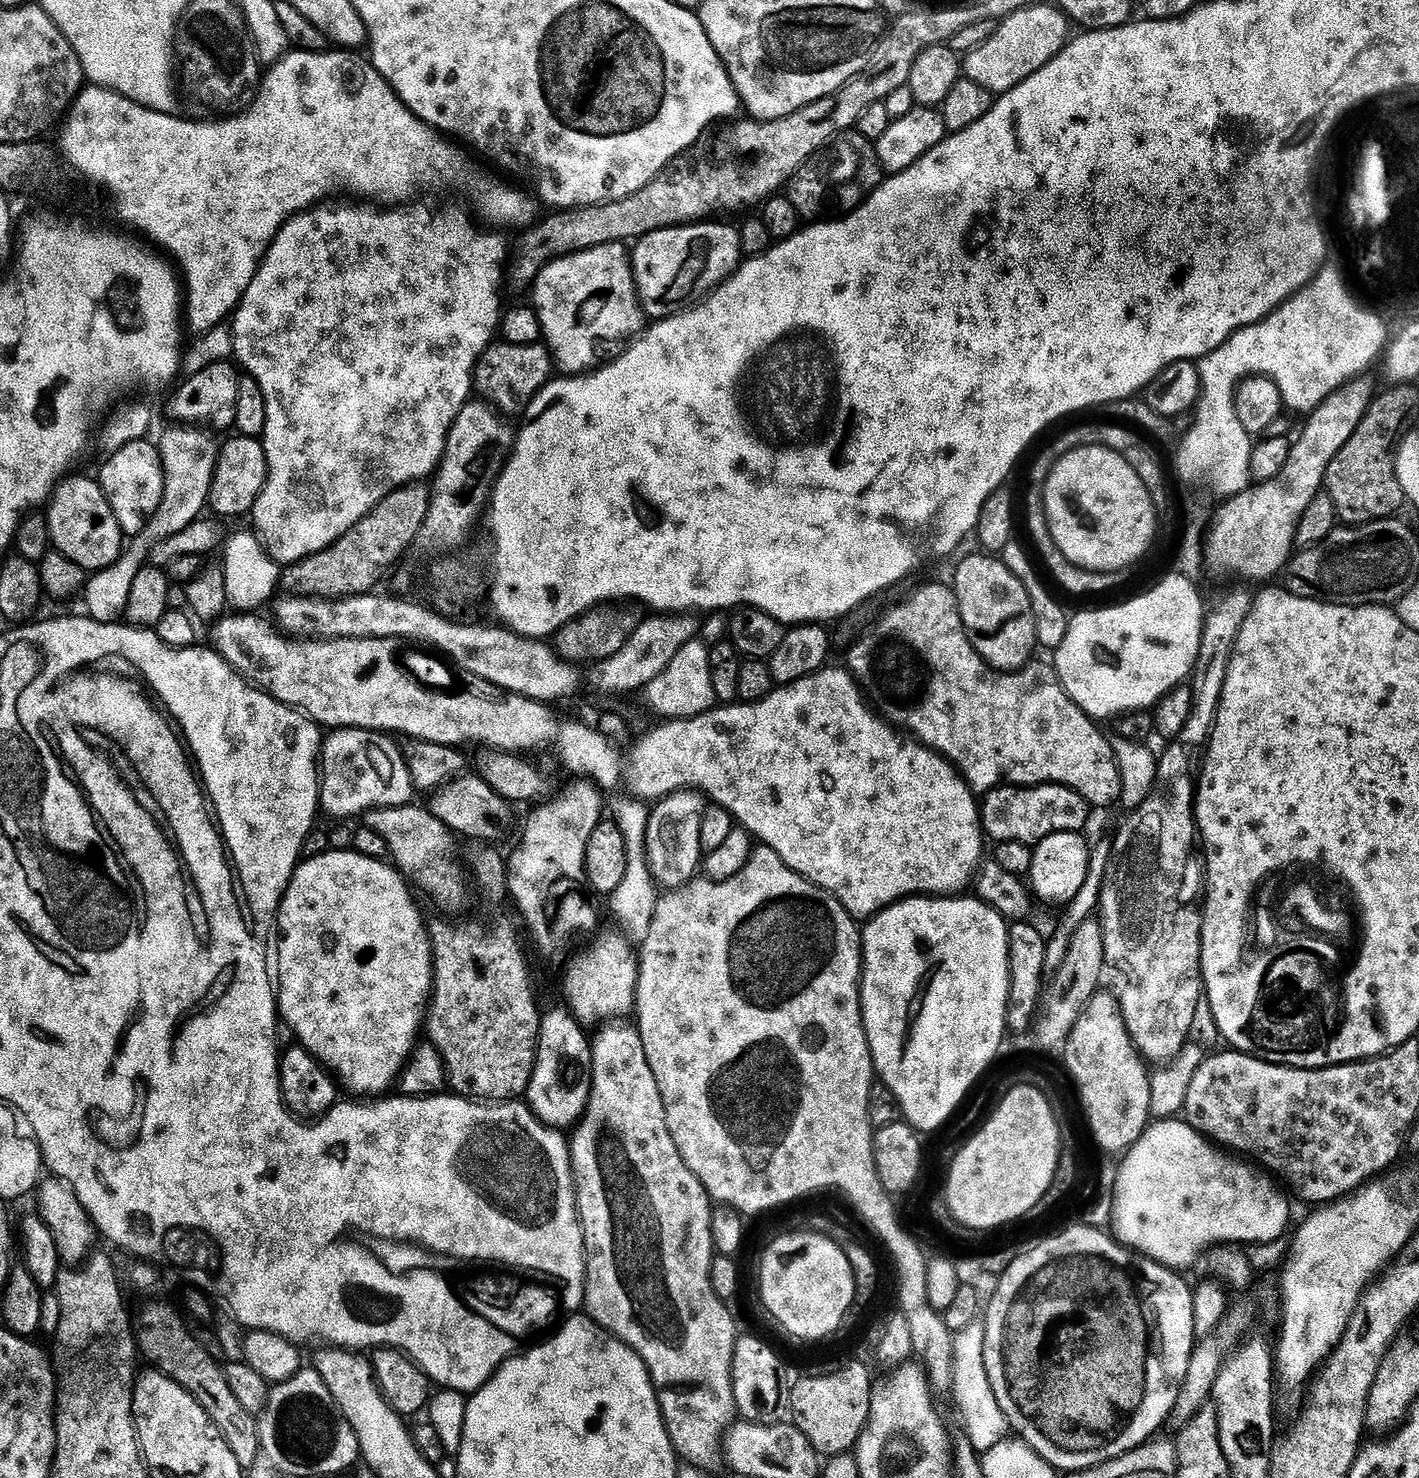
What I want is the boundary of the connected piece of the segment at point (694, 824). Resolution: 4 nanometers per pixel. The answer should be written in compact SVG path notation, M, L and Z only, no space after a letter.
M696 790L672 792L651 805L646 828L646 858L657 889L678 888L697 879L705 855L700 840L705 807L705 797Z

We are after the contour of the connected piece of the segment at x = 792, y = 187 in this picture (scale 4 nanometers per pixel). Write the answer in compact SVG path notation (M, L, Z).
M863 138L857 141L857 144L836 142L821 148L790 177L786 195L790 202L794 202L794 210L798 210L801 221L824 222L854 212L885 179L873 141Z

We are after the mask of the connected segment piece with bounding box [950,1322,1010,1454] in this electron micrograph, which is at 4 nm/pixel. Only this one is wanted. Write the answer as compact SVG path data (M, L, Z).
M975 1322L955 1333L954 1346L954 1382L951 1399L956 1399L960 1407L960 1416L964 1419L966 1439L974 1445L976 1451L983 1454L989 1452L998 1442L1009 1435L1010 1429L1006 1414L1002 1414L1002 1406L998 1406L998 1398L994 1398L994 1390L990 1386L990 1378L984 1365L984 1326Z

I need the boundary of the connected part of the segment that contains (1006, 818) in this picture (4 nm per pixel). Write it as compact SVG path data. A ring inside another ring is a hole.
M1034 784L1031 786L1001 786L991 788L989 792L983 793L982 803L980 804L980 819L982 827L989 837L993 836L993 841L1020 842L1035 846L1041 840L1045 840L1050 834L1059 832L1078 832L1083 833L1086 820L1090 811L1088 801L1082 798L1072 788L1067 788L1061 784Z

